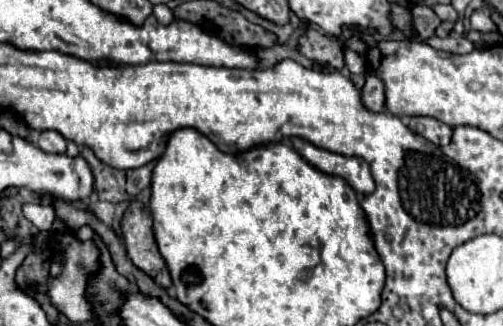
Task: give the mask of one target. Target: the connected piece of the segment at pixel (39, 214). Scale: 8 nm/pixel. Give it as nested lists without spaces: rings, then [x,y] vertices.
[[[24,204],[24,216],[38,226],[38,230],[50,230],[56,218],[54,208],[50,204]]]

